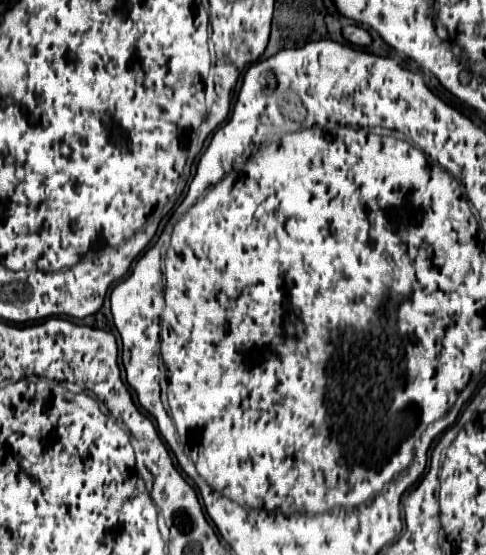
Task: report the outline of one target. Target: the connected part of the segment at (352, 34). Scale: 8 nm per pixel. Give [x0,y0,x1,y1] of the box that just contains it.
[344,25,372,47]

